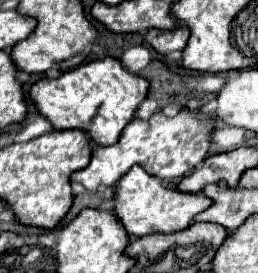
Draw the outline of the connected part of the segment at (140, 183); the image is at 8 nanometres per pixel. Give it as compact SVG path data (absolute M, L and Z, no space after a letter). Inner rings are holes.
M135 166L131 168L117 184L115 188L115 218L123 224L129 238L141 238L149 234L173 234L183 228L187 228L193 222L193 216L207 210L211 206L211 200L201 194L183 194L175 188L165 188L163 180L155 180L153 176L147 176L143 168Z

